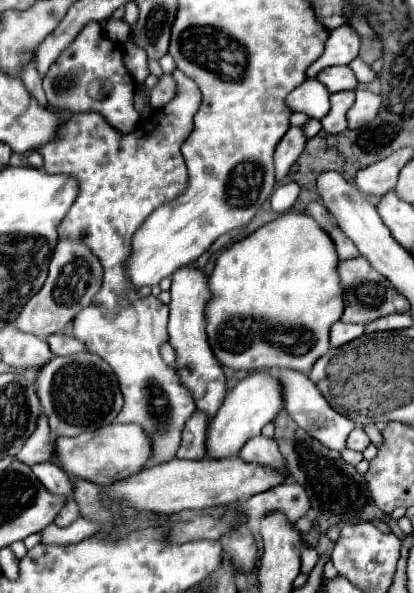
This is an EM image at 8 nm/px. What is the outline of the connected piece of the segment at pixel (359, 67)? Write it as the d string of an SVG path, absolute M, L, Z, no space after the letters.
M356 57L354 61L350 61L350 63L348 63L348 67L356 73L356 77L358 77L358 81L360 81L360 83L370 83L372 79L376 79L376 73L372 71L372 67L370 67L370 65L366 65L360 57Z

